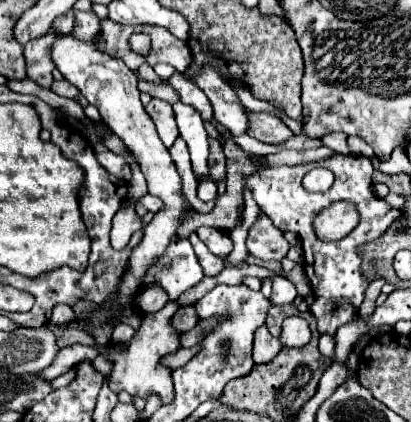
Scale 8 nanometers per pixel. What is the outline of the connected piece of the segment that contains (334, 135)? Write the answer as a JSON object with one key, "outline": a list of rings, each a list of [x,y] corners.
{"outline":[[[332,132],[321,138],[323,144],[336,153],[354,155],[347,144],[347,135],[342,132]]]}

